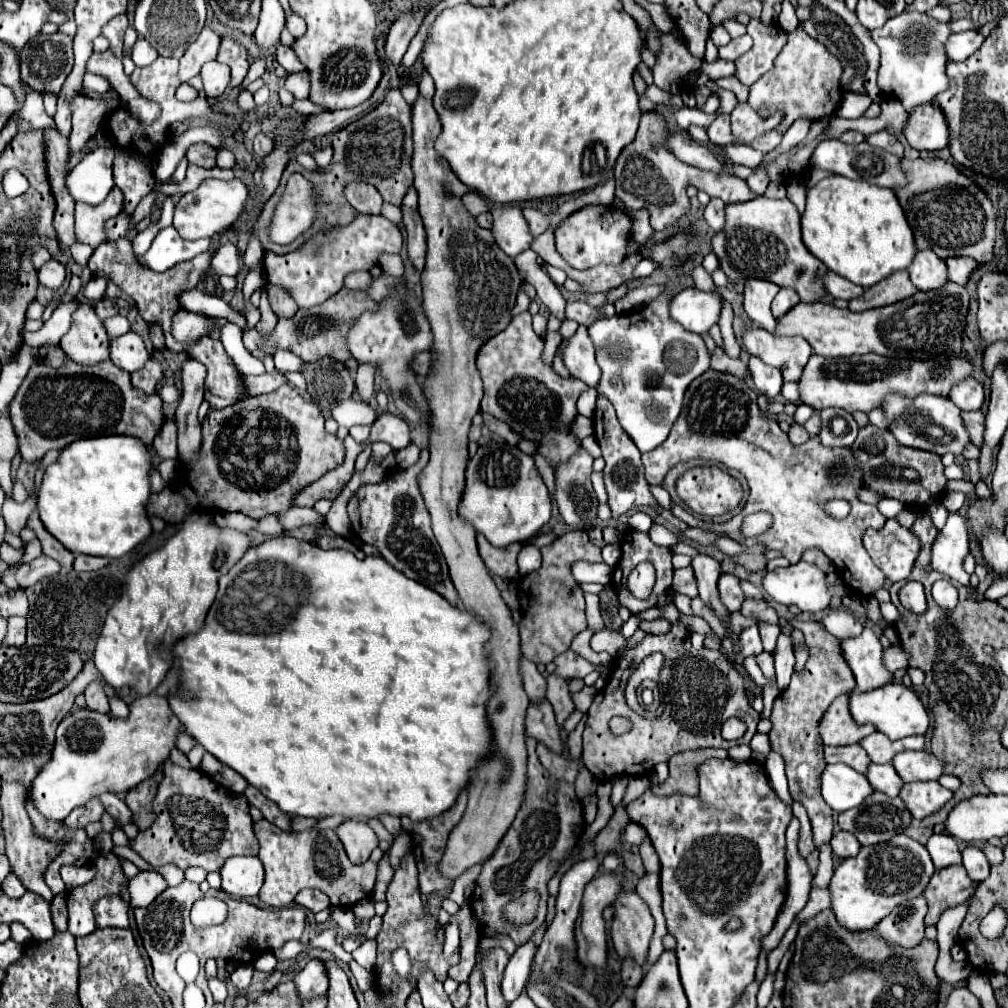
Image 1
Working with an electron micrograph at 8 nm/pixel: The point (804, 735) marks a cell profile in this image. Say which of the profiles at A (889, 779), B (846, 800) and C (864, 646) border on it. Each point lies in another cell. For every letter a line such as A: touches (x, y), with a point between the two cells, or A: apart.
A: apart
B: touches (821, 792)
C: touches (847, 664)

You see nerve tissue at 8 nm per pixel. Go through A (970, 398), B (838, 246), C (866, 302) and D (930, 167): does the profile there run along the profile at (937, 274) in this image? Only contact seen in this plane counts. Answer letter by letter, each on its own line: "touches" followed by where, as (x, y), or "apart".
A: apart
B: touches (912, 261)
C: touches (911, 281)
D: touches (933, 253)

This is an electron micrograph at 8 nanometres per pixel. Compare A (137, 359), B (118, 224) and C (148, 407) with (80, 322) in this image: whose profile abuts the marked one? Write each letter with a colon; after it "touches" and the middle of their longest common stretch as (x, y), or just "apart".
A: touches (109, 348)
B: apart
C: touches (86, 365)

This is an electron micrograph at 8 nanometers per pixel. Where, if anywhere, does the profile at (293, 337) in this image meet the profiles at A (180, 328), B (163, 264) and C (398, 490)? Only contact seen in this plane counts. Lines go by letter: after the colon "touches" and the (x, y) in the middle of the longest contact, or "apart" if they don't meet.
A: apart
B: apart
C: apart

